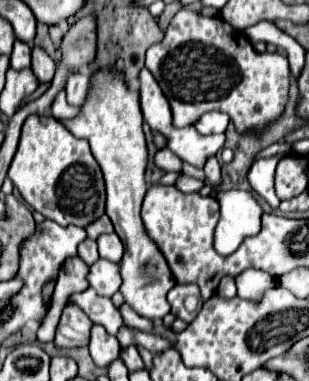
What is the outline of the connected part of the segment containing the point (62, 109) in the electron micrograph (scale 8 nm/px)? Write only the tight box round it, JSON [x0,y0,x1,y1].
[51,90,77,118]

